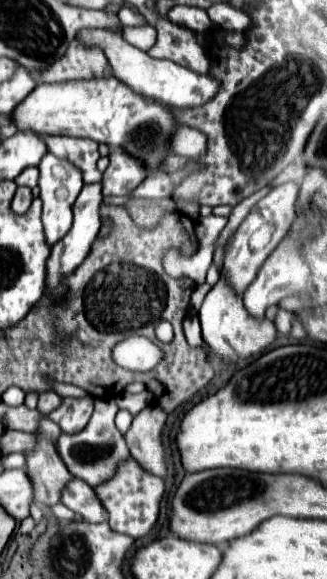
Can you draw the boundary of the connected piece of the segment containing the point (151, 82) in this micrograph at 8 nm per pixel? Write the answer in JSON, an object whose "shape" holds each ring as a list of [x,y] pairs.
{"shape":[[[81,29],[75,35],[85,47],[99,47],[107,57],[111,75],[133,91],[145,97],[155,97],[169,107],[197,107],[213,99],[219,89],[219,81],[209,75],[199,75],[187,67],[181,67],[169,59],[153,59],[145,51],[129,45],[123,39],[123,31],[101,31],[101,29]]]}

